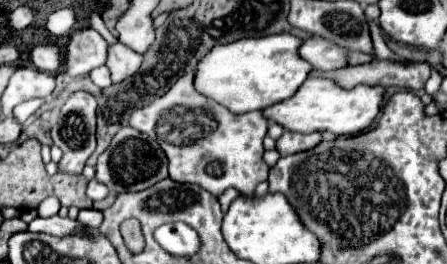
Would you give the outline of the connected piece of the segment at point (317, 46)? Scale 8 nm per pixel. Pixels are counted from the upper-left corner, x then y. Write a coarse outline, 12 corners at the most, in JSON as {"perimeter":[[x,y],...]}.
{"perimeter":[[316,36],[304,40],[300,58],[318,70],[344,68],[346,52]]}

